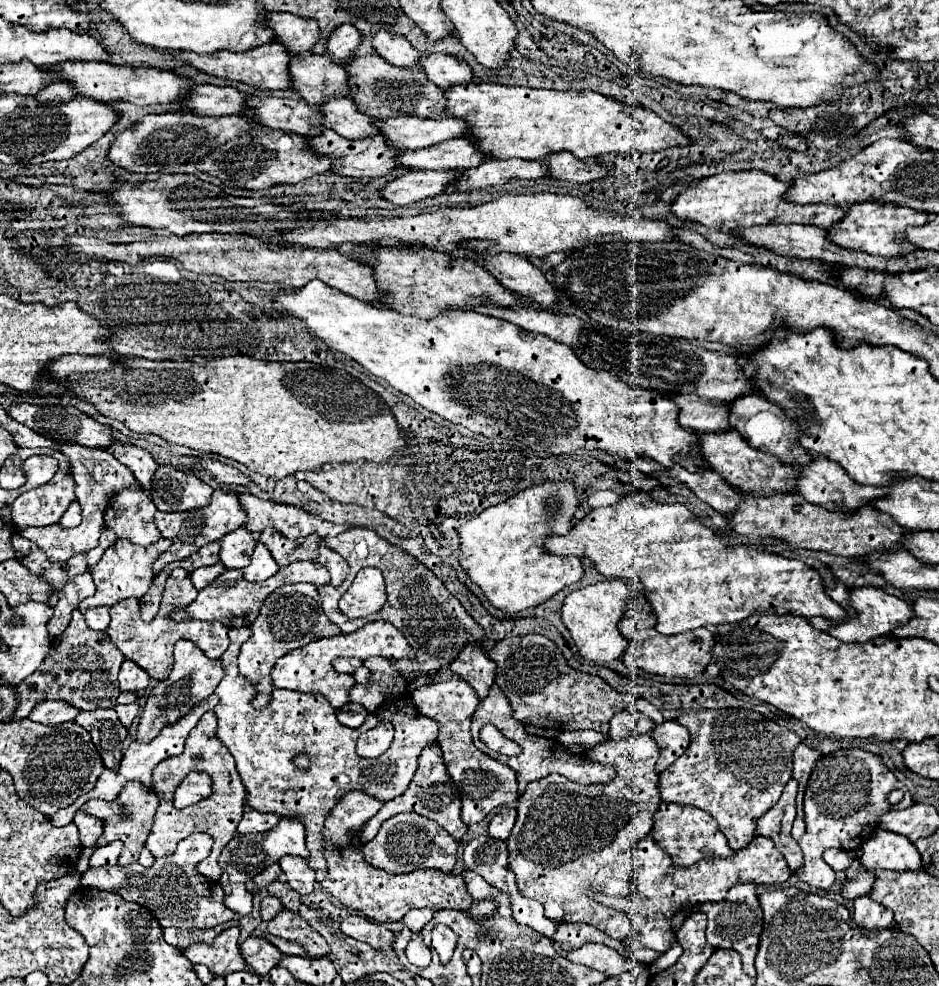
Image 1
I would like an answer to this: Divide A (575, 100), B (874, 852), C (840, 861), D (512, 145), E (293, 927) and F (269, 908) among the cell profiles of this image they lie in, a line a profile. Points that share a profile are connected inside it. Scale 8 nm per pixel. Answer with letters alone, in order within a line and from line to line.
A D
B
C
E
F

